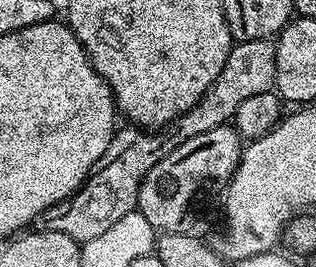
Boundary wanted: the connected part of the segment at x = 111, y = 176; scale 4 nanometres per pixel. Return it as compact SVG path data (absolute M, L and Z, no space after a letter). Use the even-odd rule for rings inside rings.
M241 40L232 47L229 58L225 58L225 66L221 74L217 74L217 82L209 86L209 90L197 106L190 108L175 120L162 125L158 130L148 130L143 126L123 126L111 137L109 146L101 158L93 166L82 186L71 196L71 199L54 204L44 210L33 228L36 232L60 232L69 234L69 238L86 242L98 238L113 226L113 222L125 218L125 214L136 211L139 203L139 184L181 142L189 142L189 138L197 138L197 134L205 134L205 130L213 130L222 124L231 124L239 107L247 99L256 94L270 91L274 85L276 70L276 54L274 43L266 40Z

